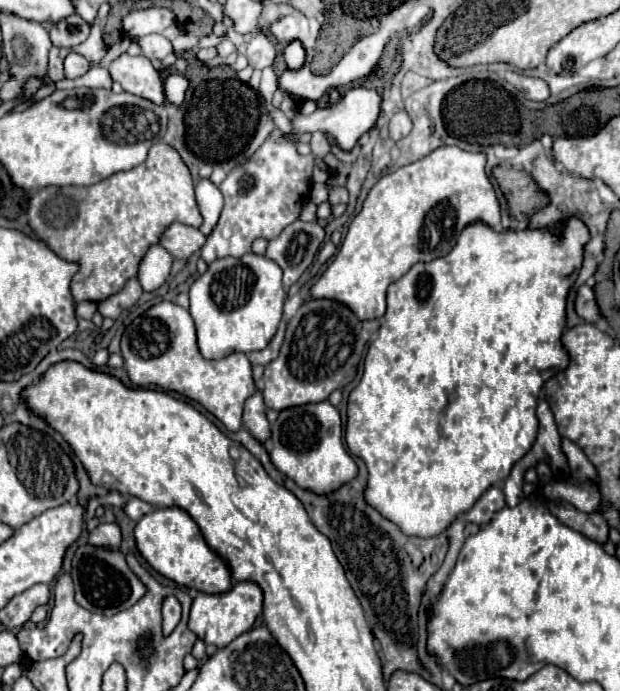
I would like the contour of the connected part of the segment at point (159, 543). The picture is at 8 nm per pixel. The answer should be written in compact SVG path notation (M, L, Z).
M167 507L167 509L155 509L141 517L141 521L135 527L135 541L137 549L145 557L145 561L163 577L175 581L181 587L189 587L207 595L221 595L233 587L231 571L225 559L221 559L207 541L203 539L197 523L189 517L187 511L179 507Z

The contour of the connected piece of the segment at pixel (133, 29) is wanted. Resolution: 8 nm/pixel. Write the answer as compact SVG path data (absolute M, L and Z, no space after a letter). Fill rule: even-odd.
M149 7L141 11L131 11L123 19L123 29L127 37L143 37L151 33L163 33L169 25L175 23L173 11L165 7Z

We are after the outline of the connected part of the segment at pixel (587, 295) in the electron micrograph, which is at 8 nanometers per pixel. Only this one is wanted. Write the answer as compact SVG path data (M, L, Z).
M583 285L579 291L577 291L577 299L575 299L575 309L577 309L577 315L589 323L593 321L599 321L601 319L601 311L597 307L597 301L595 301L595 293L591 287Z

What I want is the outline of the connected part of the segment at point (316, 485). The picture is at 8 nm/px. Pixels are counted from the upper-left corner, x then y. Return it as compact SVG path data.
M309 403L301 407L283 409L277 421L271 425L271 461L287 477L291 477L299 487L309 487L317 495L349 483L357 475L357 465L343 445L343 427L339 411L329 403Z

